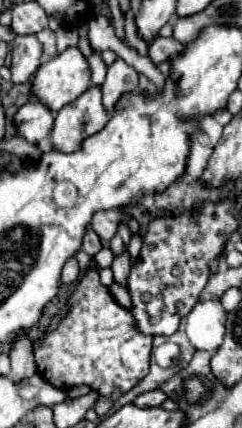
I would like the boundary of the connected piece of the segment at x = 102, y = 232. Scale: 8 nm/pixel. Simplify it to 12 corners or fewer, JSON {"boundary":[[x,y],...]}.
{"boundary":[[120,209],[100,211],[92,219],[92,229],[102,241],[110,241],[120,223],[130,215]]}

